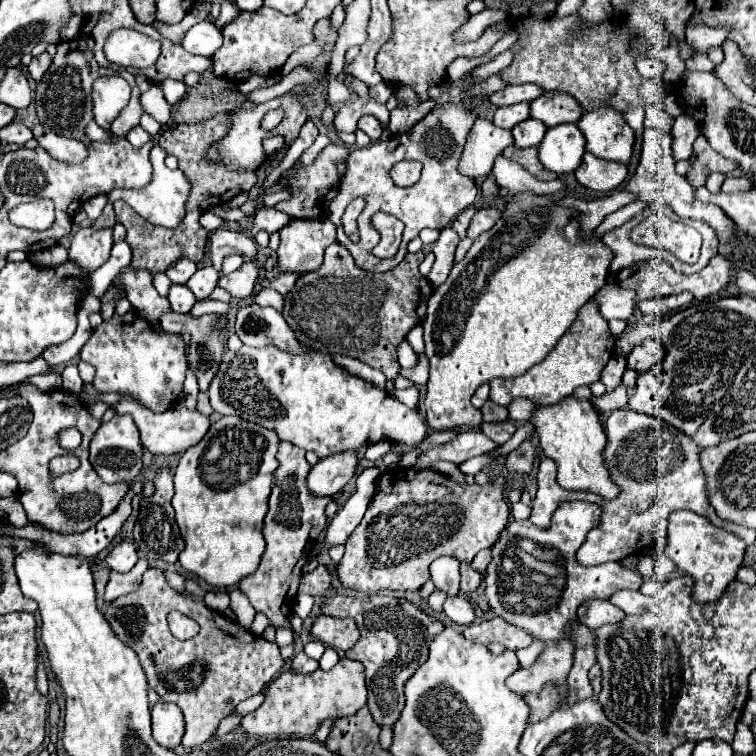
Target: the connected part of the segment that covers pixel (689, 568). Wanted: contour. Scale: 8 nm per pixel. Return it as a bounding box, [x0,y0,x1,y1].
[664,510,744,602]

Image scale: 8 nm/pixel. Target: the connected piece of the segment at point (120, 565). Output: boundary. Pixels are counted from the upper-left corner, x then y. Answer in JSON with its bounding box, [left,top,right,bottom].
[106,540,138,574]

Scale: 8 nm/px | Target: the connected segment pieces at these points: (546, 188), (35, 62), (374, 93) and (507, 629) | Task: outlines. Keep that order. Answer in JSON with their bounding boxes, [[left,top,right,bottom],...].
[[492,156,564,196],[28,52,50,82],[369,81,393,104],[462,618,534,650]]

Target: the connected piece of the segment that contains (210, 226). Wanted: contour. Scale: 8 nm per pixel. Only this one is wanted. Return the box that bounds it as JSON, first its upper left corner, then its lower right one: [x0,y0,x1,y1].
[200,212,222,232]

